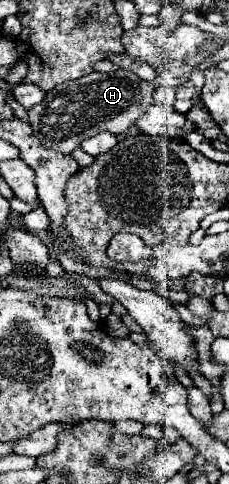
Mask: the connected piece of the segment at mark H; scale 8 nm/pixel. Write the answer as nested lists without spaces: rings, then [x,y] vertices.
[[[119,69],[115,73],[89,73],[77,81],[67,81],[55,85],[55,89],[45,93],[43,103],[29,111],[29,121],[35,137],[47,149],[61,153],[71,153],[87,137],[101,131],[113,135],[125,133],[139,115],[143,115],[153,103],[153,87],[139,79],[135,73]]]

